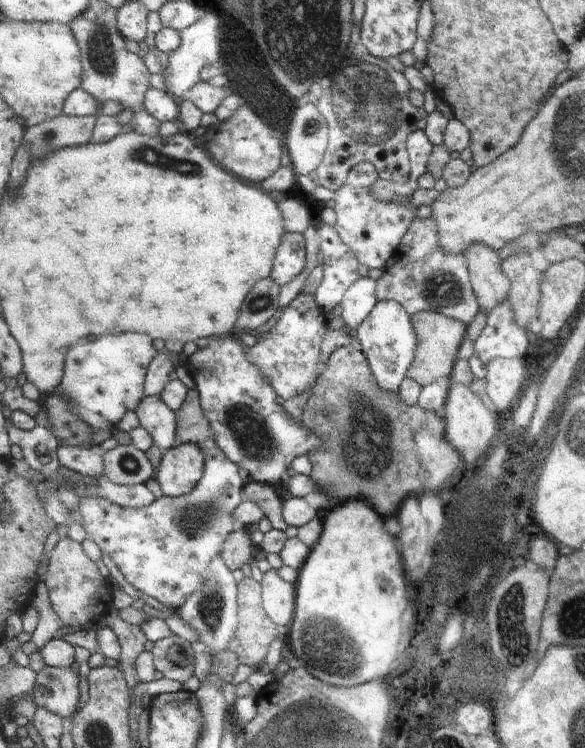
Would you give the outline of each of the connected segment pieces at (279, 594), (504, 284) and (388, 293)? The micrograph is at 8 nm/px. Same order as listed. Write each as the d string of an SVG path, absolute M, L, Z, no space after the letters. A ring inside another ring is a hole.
M275 569L263 574L263 606L269 618L280 627L290 627L296 611L296 585L285 582Z
M471 244L464 255L470 264L479 304L488 314L508 298L512 289L510 277L503 274L501 254L487 244Z
M433 216L415 218L409 232L397 246L395 256L385 264L382 275L376 280L379 301L397 301L412 316L419 312L438 312L459 320L467 326L473 322L479 306L477 302L467 302L467 266L457 262L457 254L445 252L441 245L434 244L439 238L439 228ZM457 284L461 288L457 288ZM461 298L465 306L461 304Z

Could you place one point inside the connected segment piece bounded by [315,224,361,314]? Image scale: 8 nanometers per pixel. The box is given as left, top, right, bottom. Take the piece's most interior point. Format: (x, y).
(341, 266)

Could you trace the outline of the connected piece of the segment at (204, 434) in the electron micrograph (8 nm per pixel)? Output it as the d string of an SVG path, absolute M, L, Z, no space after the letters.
M196 385L188 390L183 406L176 412L176 418L178 422L176 446L181 446L187 442L201 444L203 440L213 437L211 423L205 416Z

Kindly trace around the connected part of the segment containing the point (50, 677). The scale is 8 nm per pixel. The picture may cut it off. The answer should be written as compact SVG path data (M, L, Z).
M46 666L37 673L37 687L32 696L38 706L67 720L79 706L79 674L70 667Z

